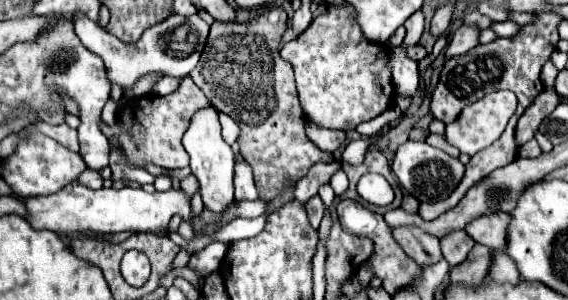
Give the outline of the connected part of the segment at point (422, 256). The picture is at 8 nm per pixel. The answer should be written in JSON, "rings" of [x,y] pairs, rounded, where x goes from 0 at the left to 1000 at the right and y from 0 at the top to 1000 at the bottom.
{"rings":[[[734,753],[692,760],[692,787],[706,813],[706,827],[717,840],[717,853],[727,860],[738,887],[769,880],[780,860],[776,827],[773,827],[773,800],[759,780],[748,780]]]}

